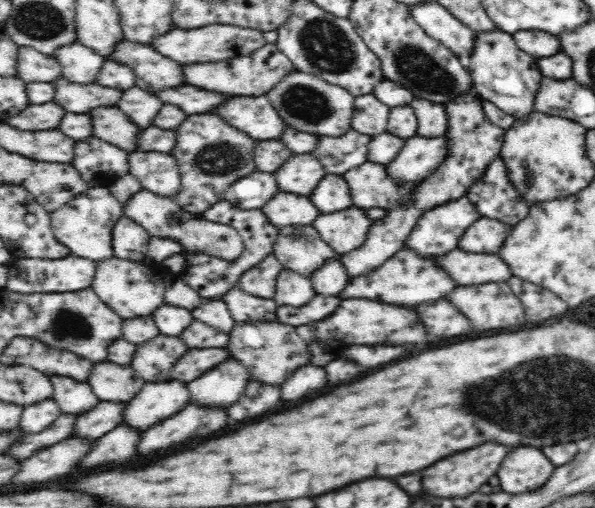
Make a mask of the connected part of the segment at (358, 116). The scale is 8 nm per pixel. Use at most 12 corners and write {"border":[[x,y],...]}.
{"border":[[374,94],[355,97],[352,130],[386,132],[391,107]]}

